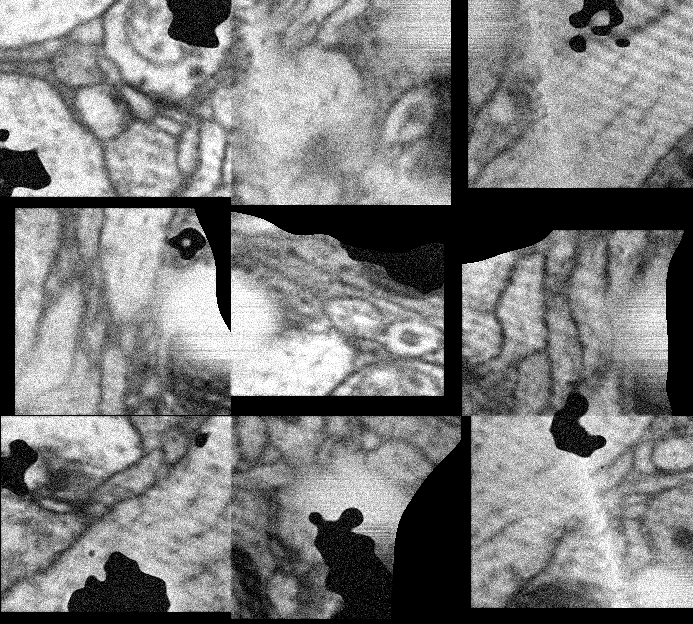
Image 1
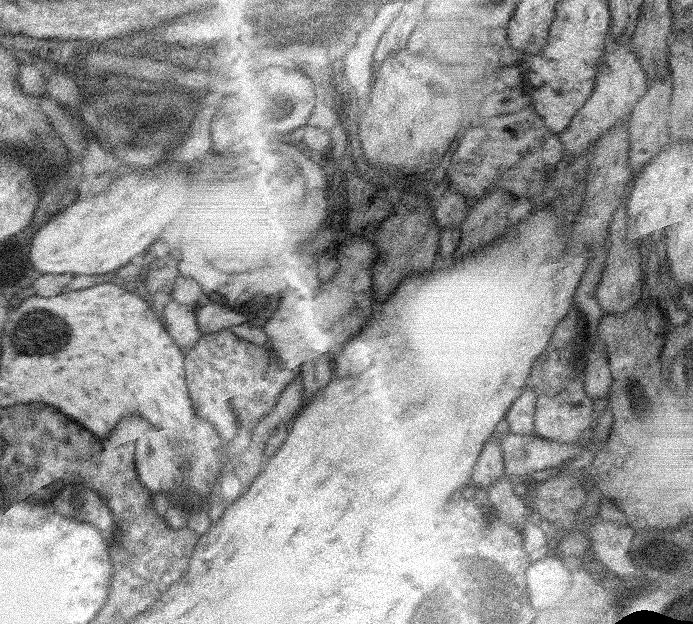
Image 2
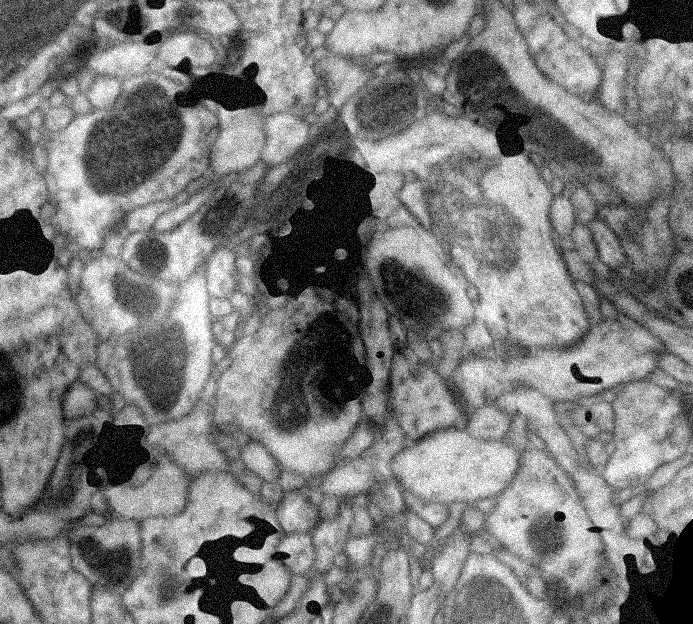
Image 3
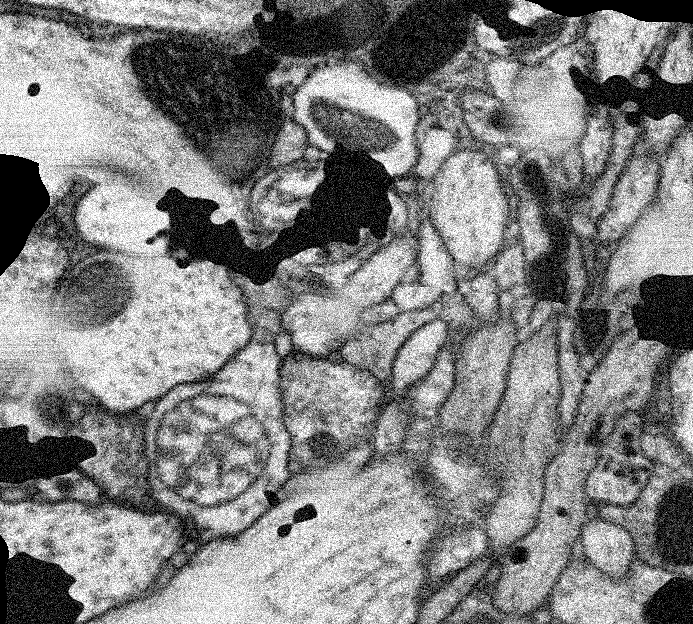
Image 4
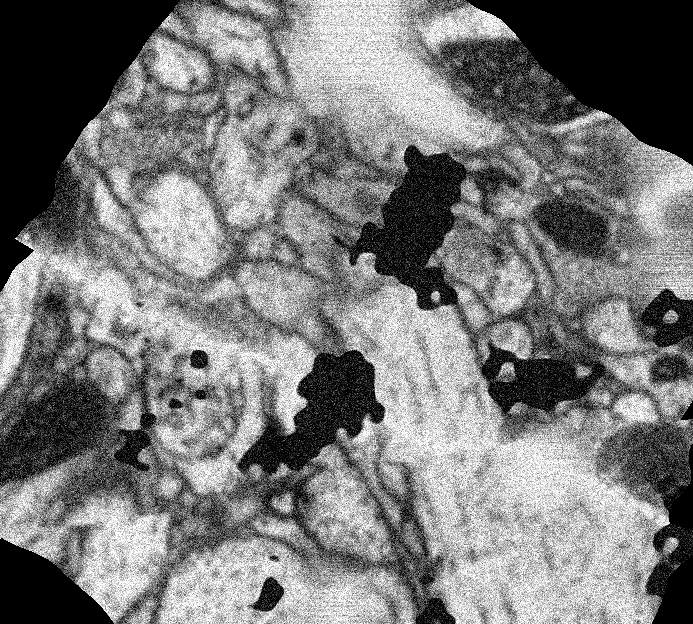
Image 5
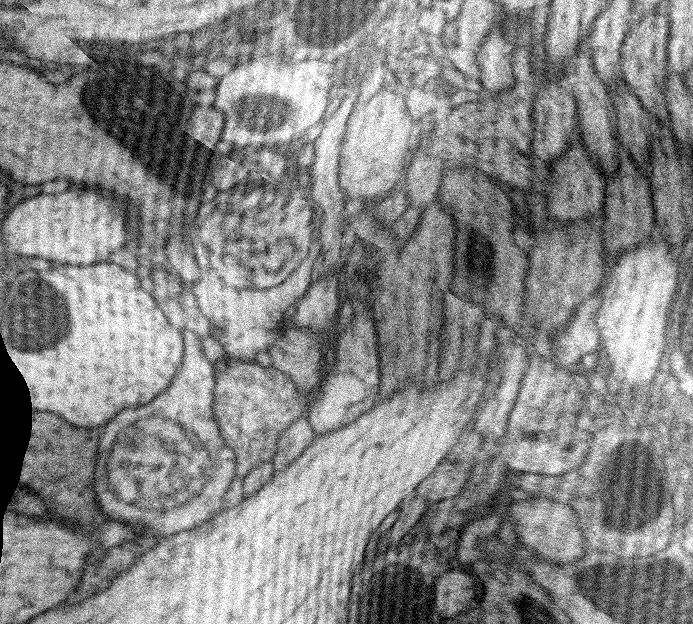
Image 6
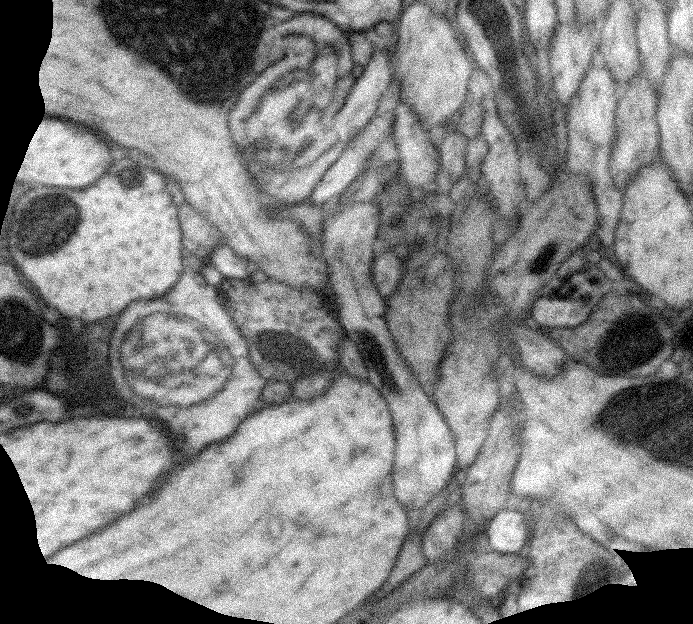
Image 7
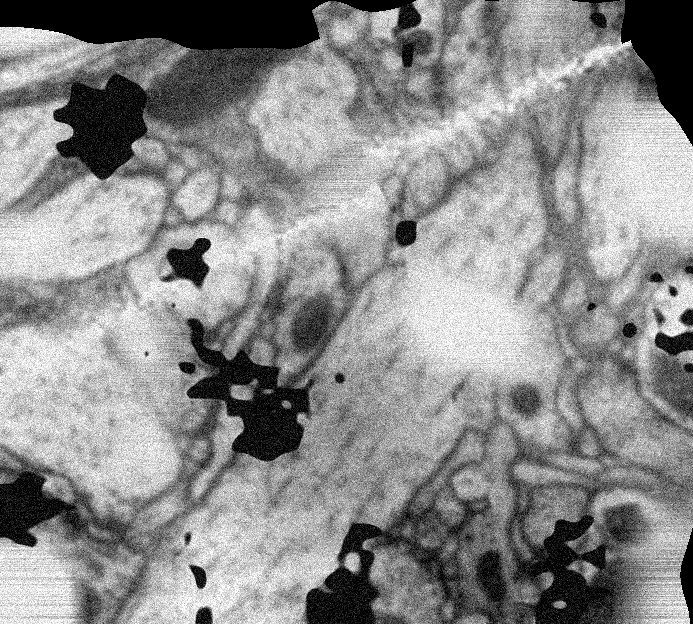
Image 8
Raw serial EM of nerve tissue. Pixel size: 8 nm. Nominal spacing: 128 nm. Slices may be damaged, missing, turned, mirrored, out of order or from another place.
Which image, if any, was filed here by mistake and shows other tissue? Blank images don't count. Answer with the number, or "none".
3

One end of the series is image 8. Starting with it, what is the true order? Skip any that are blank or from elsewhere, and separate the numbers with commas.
8, 1, 2, 5, 6, 4, 7

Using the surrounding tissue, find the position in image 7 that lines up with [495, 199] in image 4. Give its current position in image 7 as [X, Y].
[461, 33]

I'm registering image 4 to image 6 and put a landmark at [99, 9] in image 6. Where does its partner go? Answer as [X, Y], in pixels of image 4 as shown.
[201, 7]

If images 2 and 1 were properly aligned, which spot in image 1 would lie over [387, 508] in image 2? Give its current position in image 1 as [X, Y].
[493, 507]

